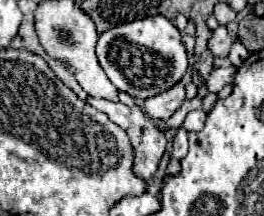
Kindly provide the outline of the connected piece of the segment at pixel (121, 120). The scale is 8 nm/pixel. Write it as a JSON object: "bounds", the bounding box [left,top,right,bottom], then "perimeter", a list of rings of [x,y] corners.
{"bounds":[87,97,167,179],"perimeter":[[[87,97],[87,103],[99,111],[103,111],[113,123],[127,131],[131,145],[135,149],[135,165],[133,171],[143,177],[151,179],[159,167],[161,157],[167,151],[167,137],[149,115],[143,113],[141,107],[127,107],[123,103],[113,103],[107,99],[93,99]]]}

